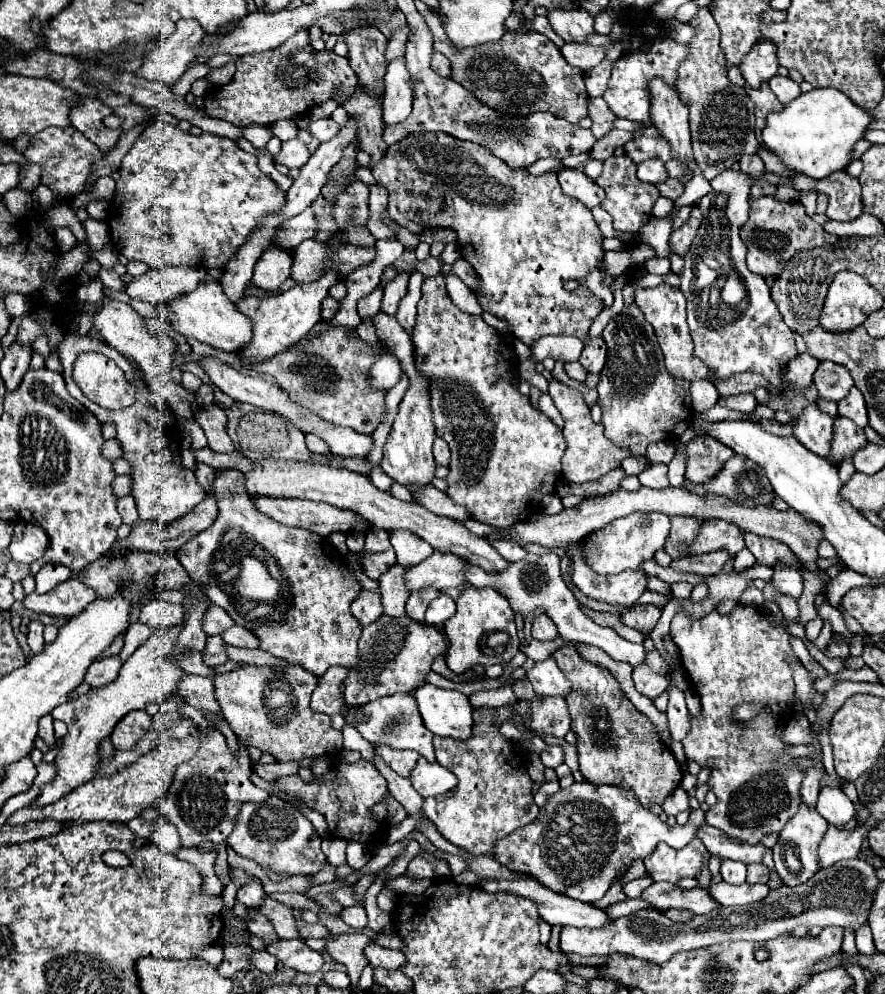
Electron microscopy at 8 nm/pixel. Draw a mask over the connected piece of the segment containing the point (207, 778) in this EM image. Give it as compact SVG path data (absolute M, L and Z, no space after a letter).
M183 718L177 726L169 730L169 736L161 738L159 742L167 738L179 740L185 736L197 736L201 742L201 748L189 762L183 762L177 768L167 796L157 800L155 808L161 814L165 814L171 824L177 826L185 848L197 846L201 842L215 842L215 844L225 842L233 830L233 824L239 816L241 806L245 802L263 802L269 794L253 786L249 780L251 760L249 760L247 748L241 746L237 754L231 754L231 750L227 748L225 736L215 728L207 728L205 732L201 732L191 720Z

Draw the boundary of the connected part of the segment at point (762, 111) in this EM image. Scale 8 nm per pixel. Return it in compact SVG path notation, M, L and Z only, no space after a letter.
M761 84L761 88L753 90L747 88L749 98L755 102L755 118L757 118L757 138L761 140L761 130L765 128L765 118L769 112L781 112L783 104L777 100L777 96L771 92L769 84Z

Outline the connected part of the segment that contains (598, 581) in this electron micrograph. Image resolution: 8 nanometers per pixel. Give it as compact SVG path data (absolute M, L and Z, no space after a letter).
M581 542L571 544L573 584L589 598L615 606L631 606L647 590L647 574L643 570L625 570L623 574L601 576L589 568L583 558Z

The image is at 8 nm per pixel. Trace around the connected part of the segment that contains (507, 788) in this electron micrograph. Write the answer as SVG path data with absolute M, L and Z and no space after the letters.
M475 708L471 738L467 740L433 738L437 762L453 772L459 778L459 784L455 790L439 797L425 798L423 802L423 812L435 824L439 834L471 856L493 856L497 840L531 824L539 814L539 806L531 798L527 760L519 756L515 744L499 732L493 714L493 708Z

